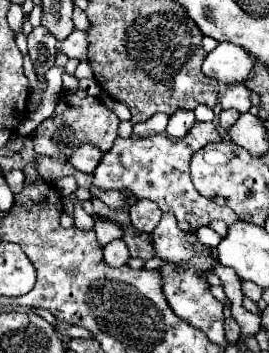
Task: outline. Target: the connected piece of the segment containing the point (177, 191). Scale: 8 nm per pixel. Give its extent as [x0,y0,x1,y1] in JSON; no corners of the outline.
[94,121,238,231]

